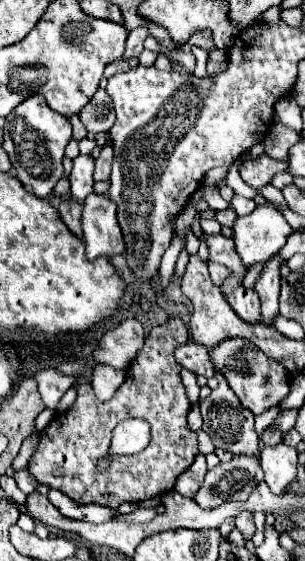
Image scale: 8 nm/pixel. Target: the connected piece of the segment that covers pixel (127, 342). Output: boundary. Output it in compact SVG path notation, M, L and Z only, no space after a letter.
M126 318L116 328L106 332L100 346L94 352L94 362L110 364L112 368L124 370L144 344L144 328L136 318Z

